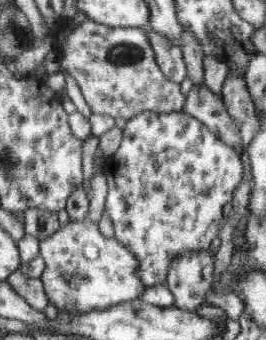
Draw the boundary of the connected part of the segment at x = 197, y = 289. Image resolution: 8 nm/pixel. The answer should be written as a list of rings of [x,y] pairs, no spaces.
[[[211,249],[183,253],[173,261],[166,286],[174,294],[173,307],[195,312],[205,304],[205,294],[212,289],[215,255]]]

